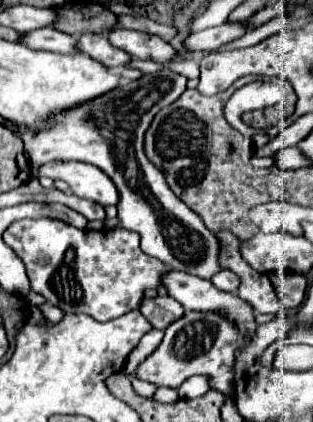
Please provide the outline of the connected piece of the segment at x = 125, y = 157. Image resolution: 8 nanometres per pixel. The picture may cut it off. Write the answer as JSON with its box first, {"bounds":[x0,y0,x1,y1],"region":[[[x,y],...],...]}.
{"bounds":[19,67,223,279],"region":[[[163,67],[157,73],[143,75],[139,81],[123,83],[119,89],[113,89],[95,101],[55,115],[55,127],[49,131],[29,131],[23,127],[19,127],[19,131],[23,133],[25,155],[33,167],[33,175],[41,165],[55,159],[81,161],[99,167],[111,177],[119,191],[117,217],[121,227],[141,235],[141,249],[163,261],[169,269],[211,279],[215,273],[223,271],[219,265],[221,245],[217,235],[211,233],[203,225],[201,217],[169,189],[165,175],[147,159],[143,151],[143,135],[153,117],[163,107],[171,105],[185,91],[185,87],[187,79],[183,75]]]}

